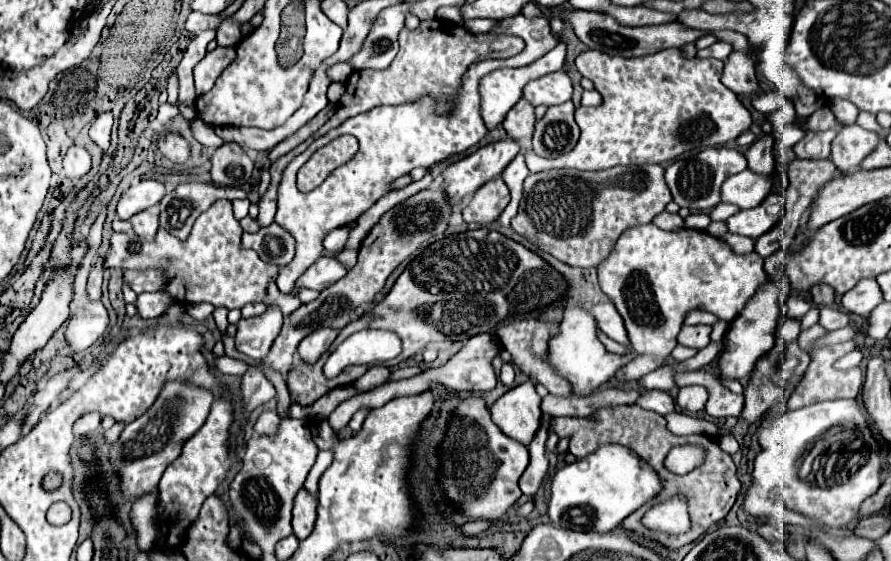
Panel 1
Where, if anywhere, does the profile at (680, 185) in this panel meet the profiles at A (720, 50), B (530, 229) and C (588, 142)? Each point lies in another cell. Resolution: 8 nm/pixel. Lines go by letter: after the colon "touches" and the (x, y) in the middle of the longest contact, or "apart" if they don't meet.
A: apart
B: touches (666, 184)
C: touches (693, 152)

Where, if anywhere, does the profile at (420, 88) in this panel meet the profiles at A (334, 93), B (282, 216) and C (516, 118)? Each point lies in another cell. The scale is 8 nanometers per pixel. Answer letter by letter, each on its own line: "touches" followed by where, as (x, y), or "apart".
A: touches (342, 93)
B: touches (430, 94)
C: apart

